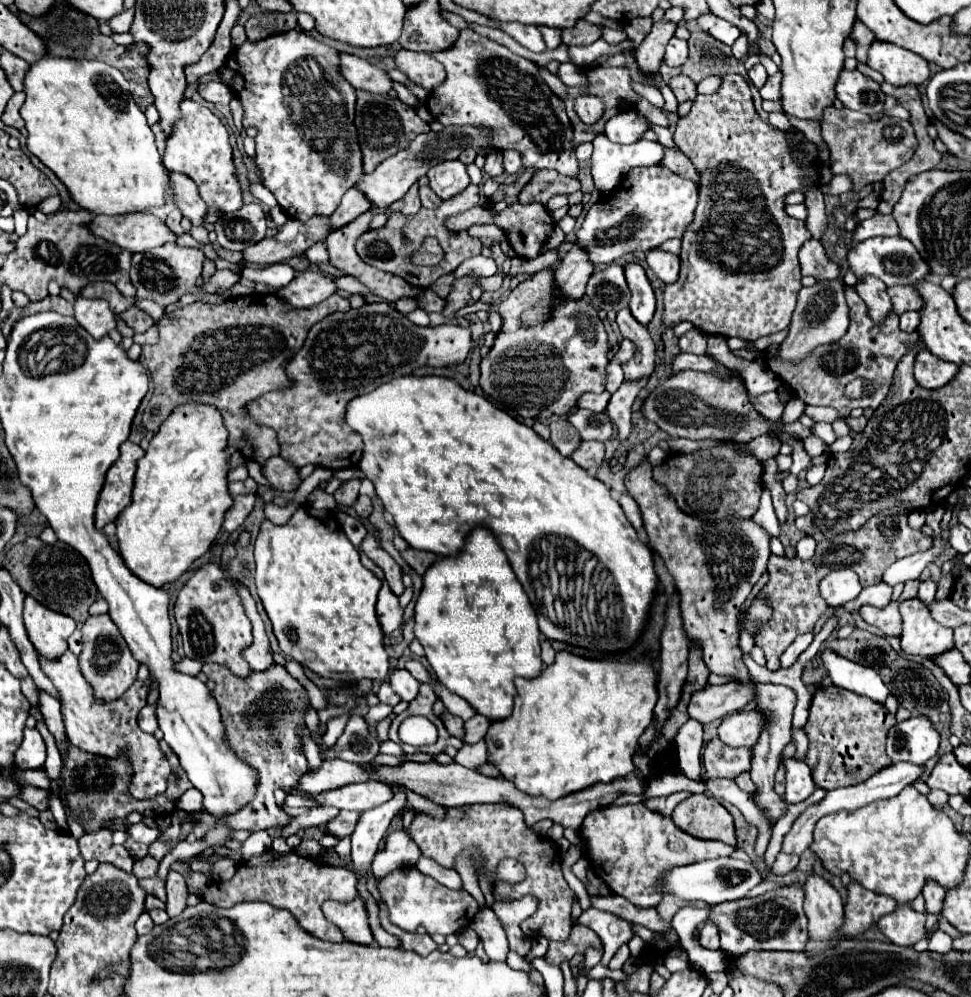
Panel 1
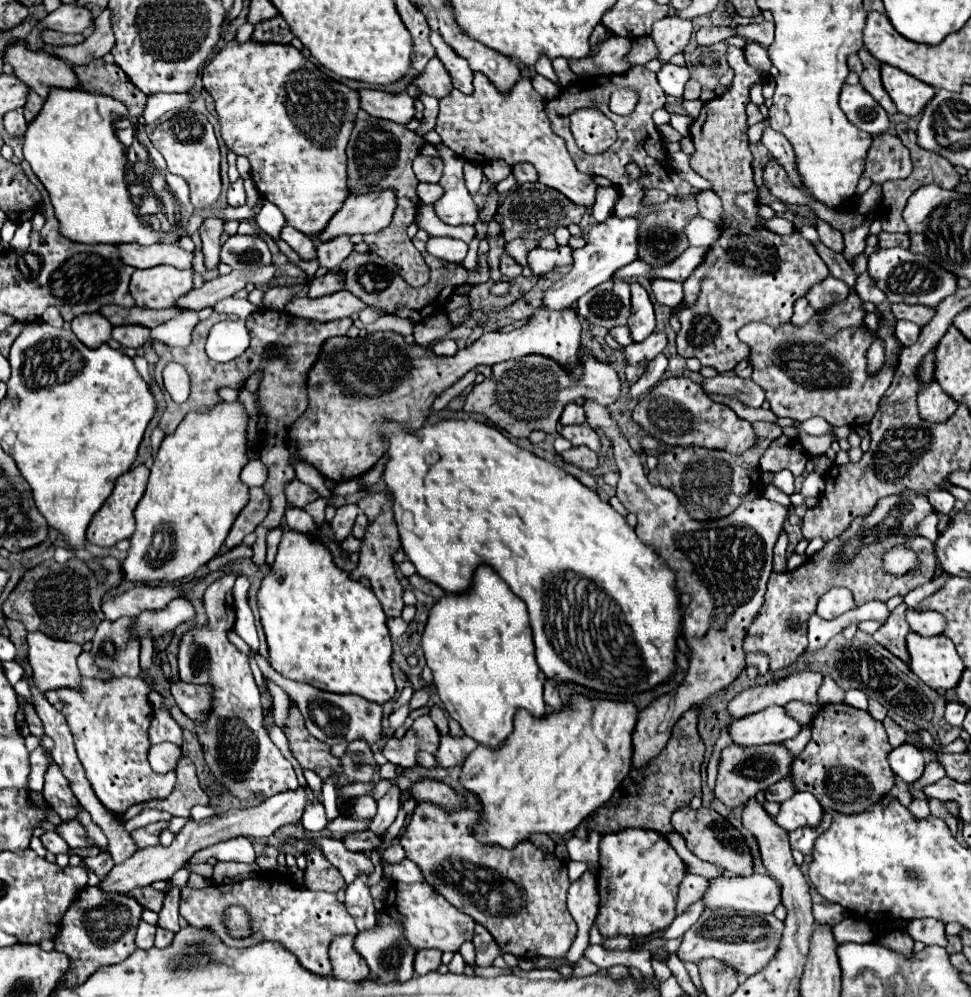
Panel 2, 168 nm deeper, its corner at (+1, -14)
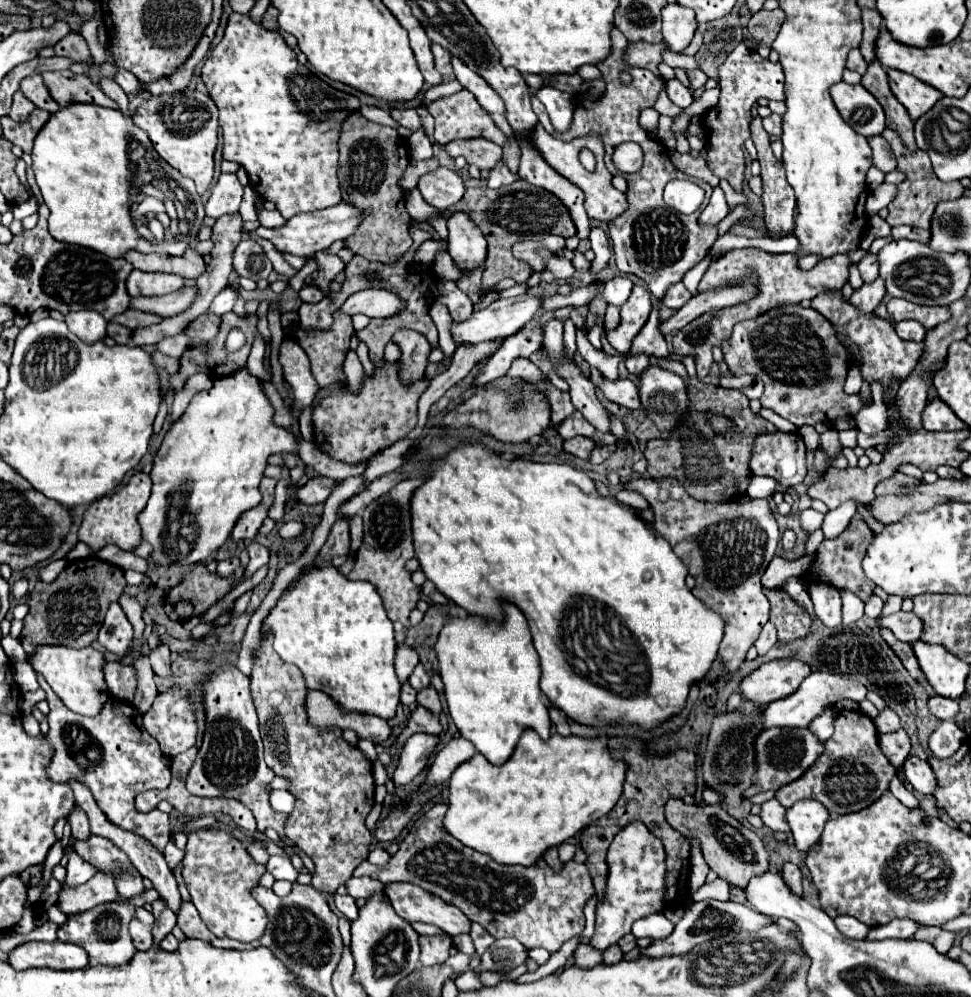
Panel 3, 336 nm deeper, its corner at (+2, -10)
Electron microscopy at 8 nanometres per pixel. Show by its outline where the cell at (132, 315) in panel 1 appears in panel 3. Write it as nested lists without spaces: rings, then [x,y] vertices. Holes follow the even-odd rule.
[[[109,322],[107,324],[107,336],[111,336],[117,344],[127,344],[129,338],[131,338],[131,330],[129,328],[123,328],[121,324]]]

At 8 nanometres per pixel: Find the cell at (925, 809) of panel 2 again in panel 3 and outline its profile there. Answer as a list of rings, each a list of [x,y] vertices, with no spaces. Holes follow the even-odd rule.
[[[895,776],[895,778],[891,780],[891,784],[889,784],[889,792],[891,792],[901,804],[905,804],[907,808],[915,808],[915,806],[919,806],[919,800],[915,798],[915,794],[907,788],[907,784],[905,784],[899,776]]]

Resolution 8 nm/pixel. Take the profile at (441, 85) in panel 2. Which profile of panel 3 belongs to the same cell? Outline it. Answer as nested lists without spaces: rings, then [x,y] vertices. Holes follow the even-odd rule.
[[[431,44],[431,48],[433,48],[433,56],[435,56],[435,68],[443,76],[449,76],[453,72],[453,68],[451,68],[451,54],[439,44]]]

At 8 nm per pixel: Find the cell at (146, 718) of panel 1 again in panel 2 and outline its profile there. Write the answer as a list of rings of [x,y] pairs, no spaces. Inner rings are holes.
[[[164,708],[154,712],[148,734],[150,734],[150,744],[172,742],[176,746],[182,746],[182,728],[174,722],[174,718]]]

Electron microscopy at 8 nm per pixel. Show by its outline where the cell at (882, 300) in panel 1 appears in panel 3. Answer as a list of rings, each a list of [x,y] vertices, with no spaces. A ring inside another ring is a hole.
[[[867,252],[867,256],[859,260],[857,268],[861,272],[863,282],[871,282],[871,280],[875,280],[879,276],[879,262],[877,262],[877,256],[871,254],[871,252]]]

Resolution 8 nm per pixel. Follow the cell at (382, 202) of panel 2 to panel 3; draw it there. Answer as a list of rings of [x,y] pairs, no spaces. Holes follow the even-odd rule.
[[[337,204],[333,208],[325,208],[325,210],[317,210],[317,212],[307,212],[307,214],[299,214],[293,216],[291,220],[287,220],[281,228],[257,228],[253,230],[253,234],[267,238],[279,252],[283,254],[293,254],[293,256],[303,256],[303,258],[311,258],[315,252],[325,250],[331,242],[335,240],[345,240],[351,232],[355,232],[355,228],[359,226],[359,222],[363,220],[361,212],[351,204]]]

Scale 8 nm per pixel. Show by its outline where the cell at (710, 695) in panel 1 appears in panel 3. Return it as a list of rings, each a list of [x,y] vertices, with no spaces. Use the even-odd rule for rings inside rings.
[[[781,658],[761,664],[741,682],[743,698],[755,704],[769,704],[791,696],[801,682],[811,674],[811,668],[795,658]]]

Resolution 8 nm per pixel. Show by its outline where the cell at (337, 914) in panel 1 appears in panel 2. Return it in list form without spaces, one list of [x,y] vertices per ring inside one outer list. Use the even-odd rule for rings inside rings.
[[[336,936],[330,944],[330,962],[336,978],[344,980],[362,980],[370,974],[370,968],[364,958],[354,948],[356,936]]]

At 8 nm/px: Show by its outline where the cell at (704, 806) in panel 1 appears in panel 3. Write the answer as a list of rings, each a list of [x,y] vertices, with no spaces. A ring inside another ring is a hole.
[[[669,800],[665,804],[665,820],[683,836],[697,836],[701,840],[703,856],[709,868],[723,880],[727,880],[735,888],[745,888],[747,882],[769,868],[769,854],[761,842],[761,838],[751,830],[737,822],[733,816],[725,812],[721,806],[687,806],[683,800]]]

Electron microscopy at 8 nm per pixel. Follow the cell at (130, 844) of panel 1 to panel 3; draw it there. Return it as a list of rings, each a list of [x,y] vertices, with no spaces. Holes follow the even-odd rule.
[[[71,782],[71,788],[73,788],[73,792],[75,792],[77,806],[83,808],[83,812],[85,812],[87,818],[89,818],[91,834],[103,836],[103,838],[111,840],[119,850],[123,850],[123,852],[129,856],[129,860],[133,862],[133,866],[139,870],[139,874],[141,874],[143,878],[149,878],[149,880],[151,880],[153,888],[159,892],[159,898],[165,900],[167,908],[171,908],[171,910],[177,914],[177,912],[179,912],[179,904],[181,904],[181,894],[179,894],[179,888],[177,888],[177,880],[175,880],[175,876],[171,874],[171,870],[169,870],[169,866],[167,866],[163,854],[157,852],[155,848],[151,848],[151,844],[149,844],[147,840],[143,840],[141,836],[137,836],[137,834],[133,834],[133,832],[127,832],[127,830],[121,830],[121,828],[117,828],[115,824],[107,822],[107,816],[103,816],[103,812],[99,810],[99,806],[97,806],[95,800],[93,800],[93,794],[87,790],[87,786],[83,786],[81,782]]]

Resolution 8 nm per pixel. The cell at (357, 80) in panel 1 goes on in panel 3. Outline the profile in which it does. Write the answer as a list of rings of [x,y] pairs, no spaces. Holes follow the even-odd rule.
[[[391,108],[391,116],[393,116],[393,120],[397,120],[403,128],[407,128],[411,132],[417,132],[417,130],[423,128],[423,122],[421,122],[419,114],[413,108],[405,108],[405,110]]]

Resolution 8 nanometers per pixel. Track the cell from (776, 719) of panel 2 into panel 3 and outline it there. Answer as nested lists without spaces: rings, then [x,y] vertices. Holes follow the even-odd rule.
[[[811,672],[811,676],[807,676],[807,680],[803,680],[803,684],[797,692],[793,692],[787,698],[781,698],[781,700],[775,700],[775,702],[767,704],[767,708],[763,712],[763,722],[765,722],[765,728],[773,728],[773,726],[805,728],[817,716],[821,716],[829,706],[835,706],[841,700],[861,702],[865,698],[865,694],[867,694],[867,688],[859,682],[843,680],[841,676],[831,674],[831,672]]]

